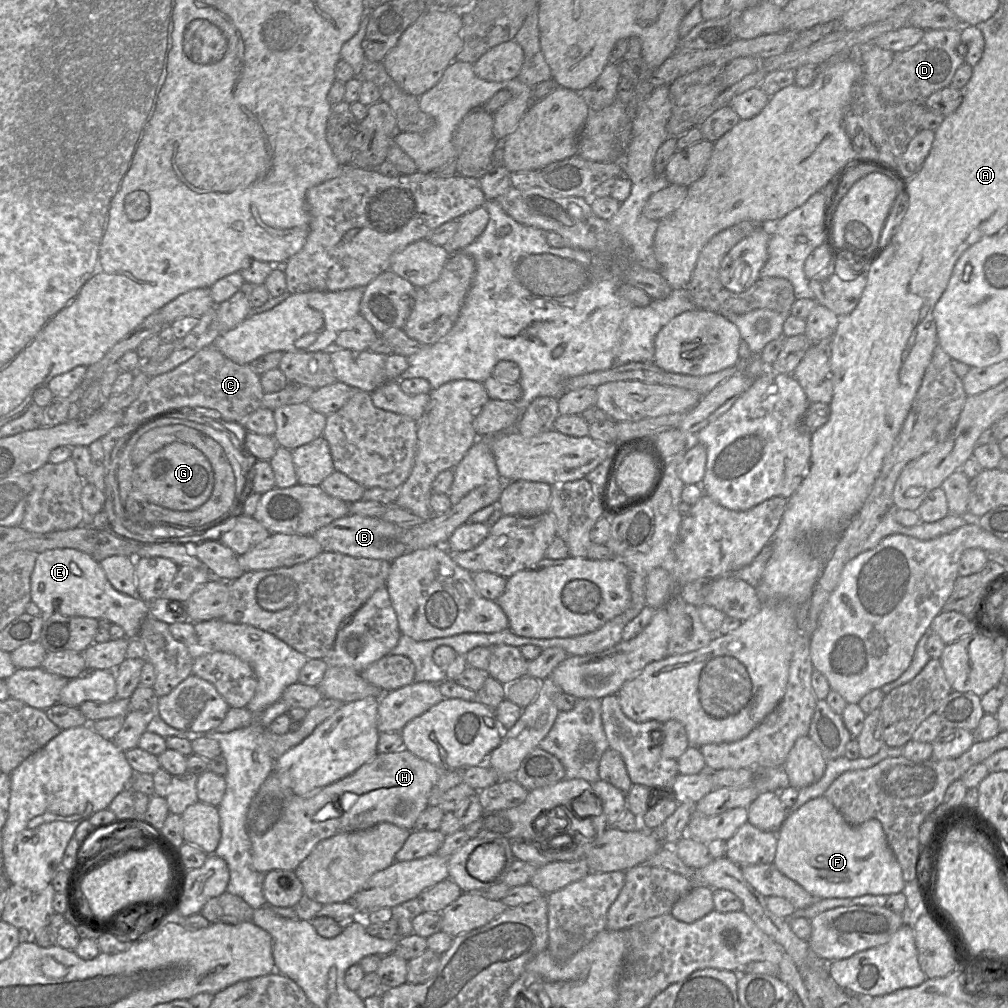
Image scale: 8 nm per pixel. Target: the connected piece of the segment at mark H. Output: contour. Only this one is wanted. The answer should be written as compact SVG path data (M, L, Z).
M402 748L399 751L392 752L392 753L386 753L386 754L377 753L377 755L372 760L363 764L355 772L344 777L343 779L338 780L322 789L319 789L311 795L298 796L290 788L285 787L281 784L276 774L274 773L274 768L273 768L273 771L271 772L271 774L269 774L268 777L265 779L265 781L261 784L257 793L252 799L247 812L247 816L246 816L246 832L251 842L252 865L254 869L260 873L267 873L272 870L294 871L297 868L297 866L310 854L312 849L320 841L330 838L337 834L365 830L382 822L391 823L400 828L404 828L409 831L412 831L414 829L414 825L419 815L428 806L428 796L432 787L436 784L439 777L446 771L463 771L463 770L448 770L448 769L440 768L438 766L431 764L430 762L427 762L421 758L418 758L417 756L413 755L411 752L409 752L405 748Z

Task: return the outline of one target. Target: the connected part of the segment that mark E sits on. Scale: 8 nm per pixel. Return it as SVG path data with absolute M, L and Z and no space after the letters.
M52 549L38 554L31 575L30 595L43 616L61 614L107 619L121 626L128 639L139 636L140 628L149 616L149 603L137 595L128 596L116 590L99 562L77 549Z

